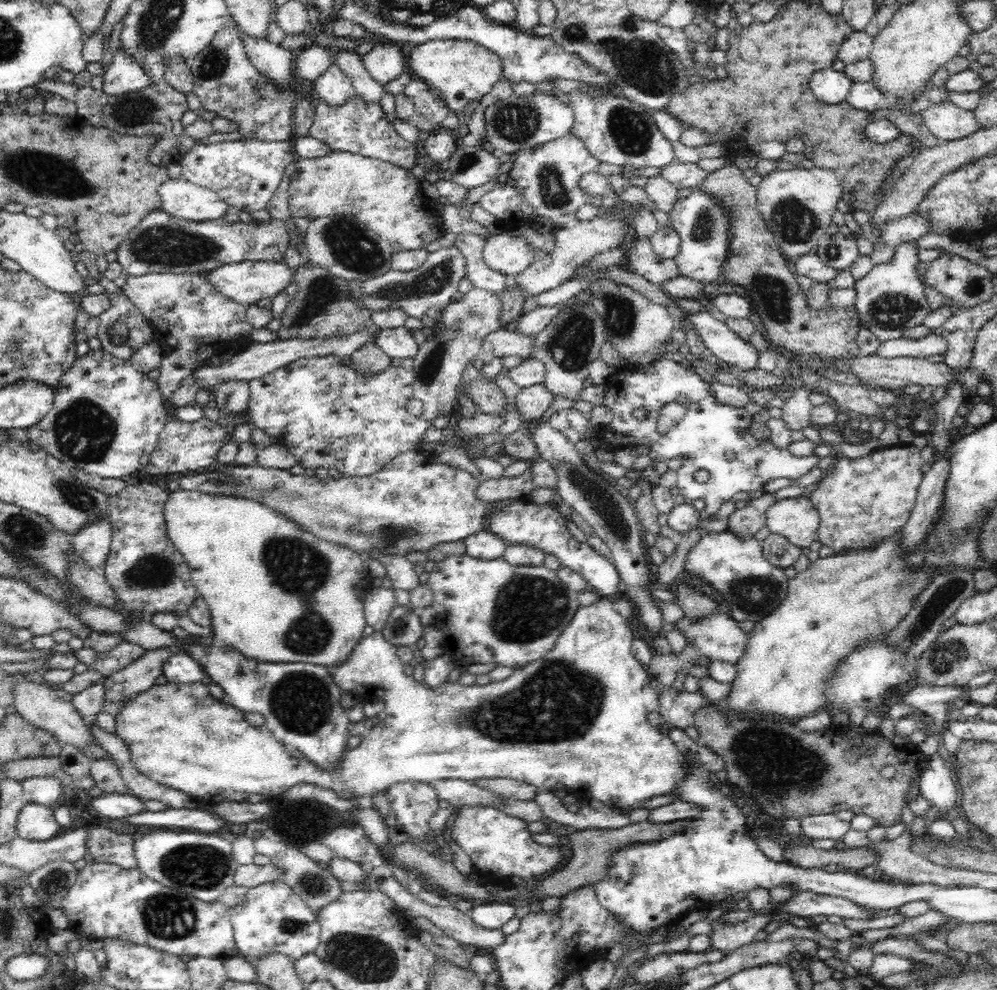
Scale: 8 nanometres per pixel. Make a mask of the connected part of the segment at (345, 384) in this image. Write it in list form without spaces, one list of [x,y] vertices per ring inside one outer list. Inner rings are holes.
[[[336,355],[317,356],[308,359],[298,359],[270,374],[264,376],[262,379],[252,380],[249,382],[249,401],[248,413],[250,413],[250,421],[254,427],[258,427],[271,437],[283,438],[286,436],[286,445],[288,450],[295,456],[295,464],[299,464],[305,468],[335,468],[340,474],[346,476],[370,476],[374,472],[378,472],[380,468],[384,468],[390,460],[394,460],[398,454],[408,452],[412,448],[416,448],[416,444],[422,441],[424,433],[428,427],[432,426],[431,422],[424,420],[422,416],[412,416],[407,409],[408,401],[413,396],[414,382],[416,381],[415,373],[413,370],[390,365],[383,371],[374,375],[364,375],[359,373],[351,365],[342,364],[342,357]]]

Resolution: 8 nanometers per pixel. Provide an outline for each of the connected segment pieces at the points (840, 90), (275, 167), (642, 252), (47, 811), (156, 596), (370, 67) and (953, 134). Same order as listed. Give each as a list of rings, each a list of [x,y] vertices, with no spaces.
[[[830,67],[816,70],[809,85],[812,94],[819,102],[836,105],[847,101],[852,83],[852,80],[844,72],[836,71]]]
[[[240,140],[235,142],[222,141],[216,144],[196,144],[185,152],[179,163],[182,169],[180,178],[191,184],[208,188],[240,211],[248,213],[266,208],[270,198],[282,181],[285,168],[296,162],[294,141],[260,141]]]
[[[643,238],[634,239],[622,263],[631,273],[639,274],[656,284],[670,280],[679,274],[676,261],[658,257],[654,253],[651,242]]]
[[[26,803],[17,818],[18,837],[43,841],[60,834],[61,828],[53,815],[53,806]]]
[[[142,482],[126,485],[124,490],[108,498],[106,513],[112,525],[112,536],[108,560],[104,566],[105,578],[118,596],[118,601],[122,601],[122,607],[128,611],[146,612],[152,616],[158,613],[186,615],[197,598],[197,588],[192,584],[189,564],[167,535],[163,512],[168,495],[169,491],[160,484]]]
[[[381,44],[361,56],[368,74],[381,85],[396,80],[404,73],[404,52],[402,44]]]
[[[950,101],[927,107],[920,114],[926,128],[943,141],[968,137],[980,128],[973,111],[960,109]]]

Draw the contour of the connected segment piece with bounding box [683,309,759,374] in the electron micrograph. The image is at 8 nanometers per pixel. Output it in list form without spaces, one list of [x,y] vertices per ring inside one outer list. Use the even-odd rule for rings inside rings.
[[[707,309],[686,313],[683,324],[691,328],[695,326],[705,347],[725,366],[732,366],[741,374],[755,370],[759,352],[754,345],[731,331],[726,323],[714,318]]]

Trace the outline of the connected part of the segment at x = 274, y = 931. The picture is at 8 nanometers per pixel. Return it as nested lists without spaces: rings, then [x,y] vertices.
[[[282,880],[247,889],[244,900],[229,908],[229,917],[234,929],[236,953],[252,961],[270,952],[279,952],[296,961],[313,953],[320,944],[321,926],[317,913]]]

